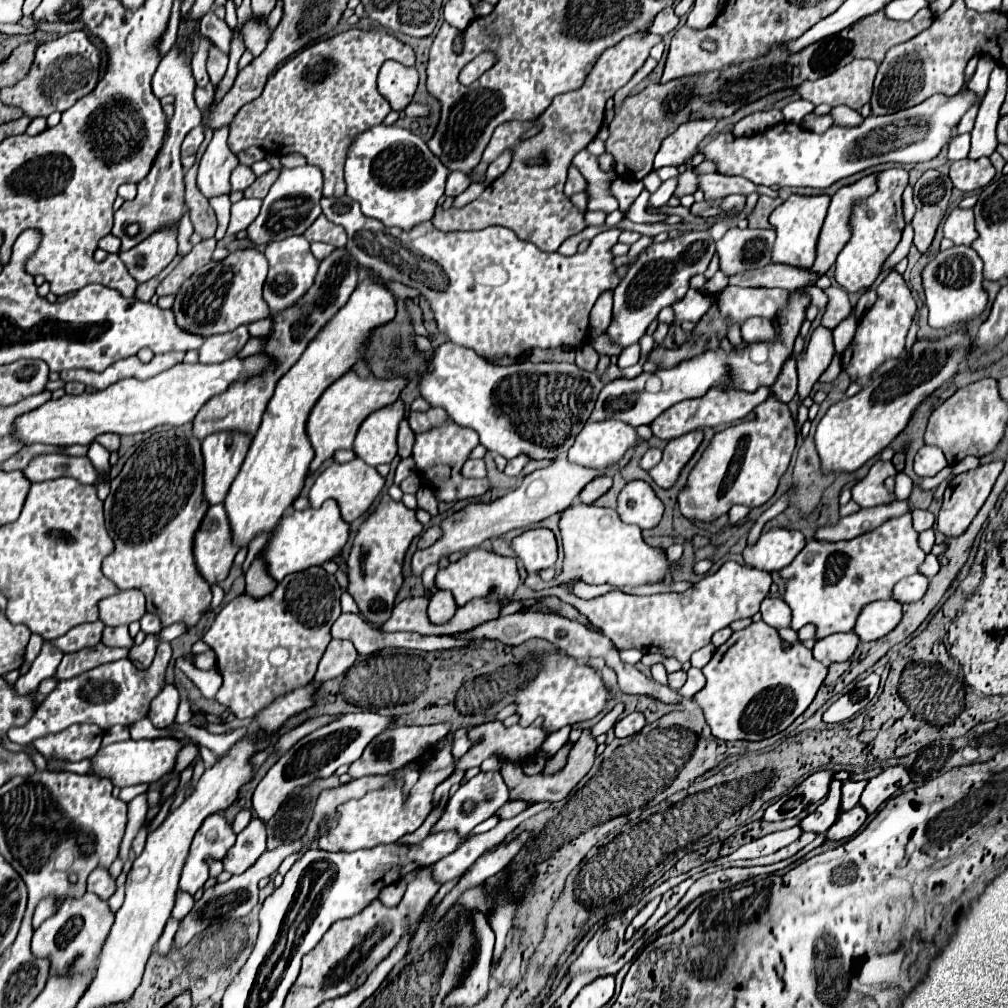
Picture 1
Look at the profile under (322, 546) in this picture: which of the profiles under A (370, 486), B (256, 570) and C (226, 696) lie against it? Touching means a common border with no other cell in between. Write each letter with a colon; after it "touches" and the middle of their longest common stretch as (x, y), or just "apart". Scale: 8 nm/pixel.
A: touches (338, 508)
B: touches (266, 569)
C: touches (298, 571)

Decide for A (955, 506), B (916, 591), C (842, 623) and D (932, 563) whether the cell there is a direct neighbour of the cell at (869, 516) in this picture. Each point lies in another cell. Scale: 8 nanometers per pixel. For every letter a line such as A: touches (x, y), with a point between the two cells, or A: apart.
A: apart
B: apart
C: touches (861, 533)
D: apart

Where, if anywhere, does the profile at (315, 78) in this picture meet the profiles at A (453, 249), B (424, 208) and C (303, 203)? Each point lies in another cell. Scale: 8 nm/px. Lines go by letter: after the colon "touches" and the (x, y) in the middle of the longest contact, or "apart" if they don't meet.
A: touches (333, 196)
B: touches (346, 154)
C: touches (321, 174)

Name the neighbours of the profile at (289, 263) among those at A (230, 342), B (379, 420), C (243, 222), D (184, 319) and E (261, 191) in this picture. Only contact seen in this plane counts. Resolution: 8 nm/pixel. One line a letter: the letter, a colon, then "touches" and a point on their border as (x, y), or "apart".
A: apart
B: apart
C: apart
D: touches (264, 284)
E: apart

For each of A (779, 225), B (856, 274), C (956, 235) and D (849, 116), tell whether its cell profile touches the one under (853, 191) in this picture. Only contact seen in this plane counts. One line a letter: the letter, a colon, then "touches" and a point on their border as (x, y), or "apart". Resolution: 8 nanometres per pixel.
A: touches (819, 233)
B: touches (850, 216)
C: apart
D: apart

